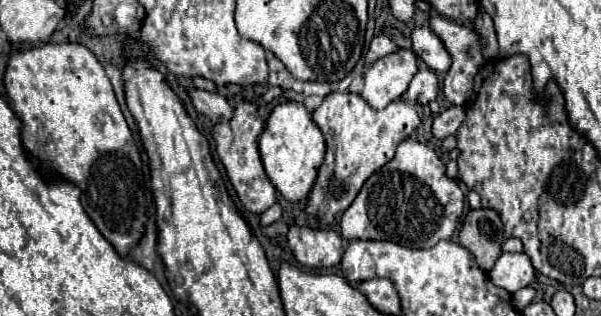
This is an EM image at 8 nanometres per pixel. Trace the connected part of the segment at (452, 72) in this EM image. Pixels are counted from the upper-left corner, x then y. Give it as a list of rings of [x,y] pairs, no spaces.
[[[431,16],[429,18],[429,28],[441,38],[441,42],[445,44],[449,56],[451,56],[451,68],[443,80],[443,94],[445,98],[455,104],[455,106],[465,106],[467,98],[473,94],[473,76],[479,72],[479,68],[483,66],[483,56],[481,56],[481,44],[479,44],[479,38],[473,30],[453,22],[453,20],[447,20],[443,16]]]

